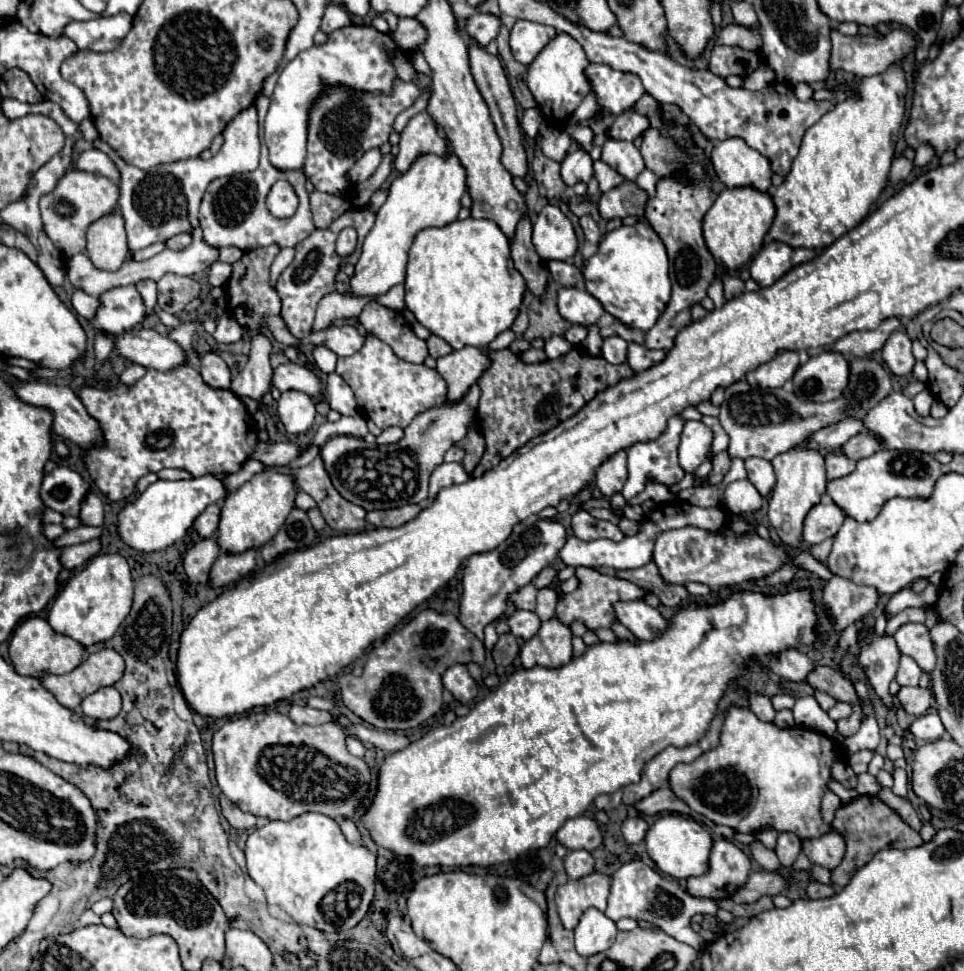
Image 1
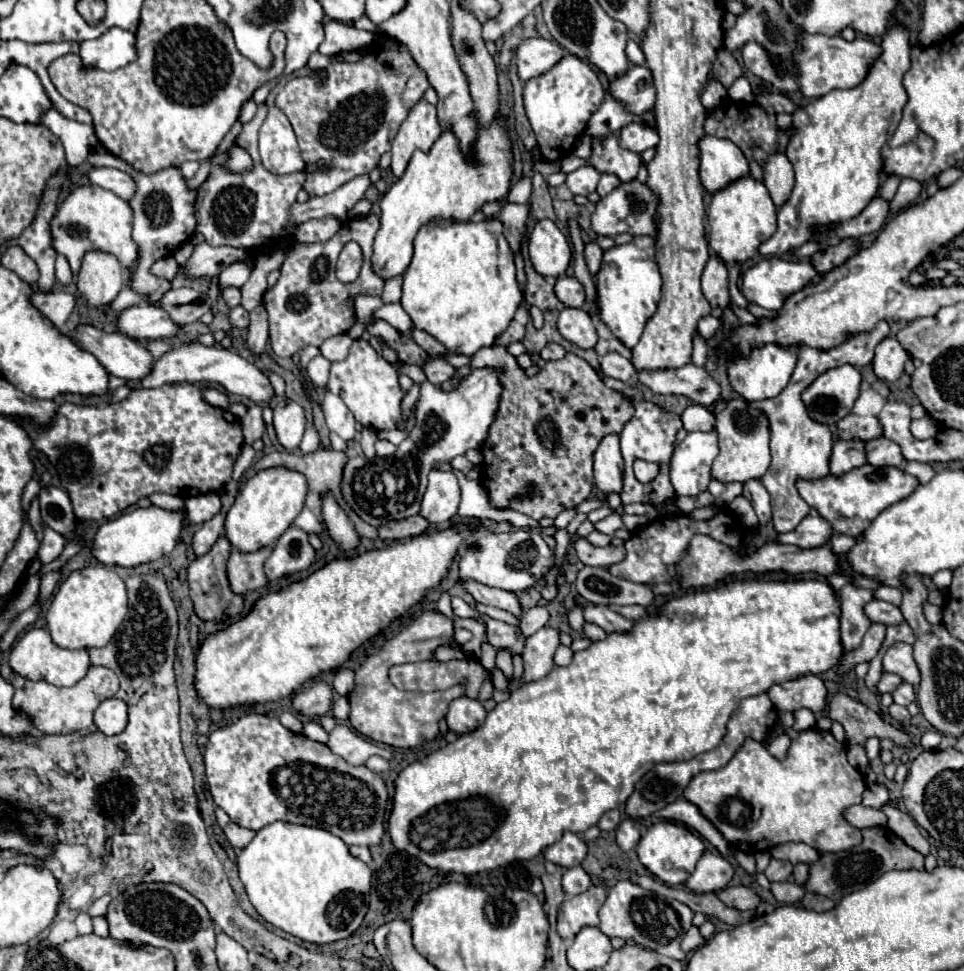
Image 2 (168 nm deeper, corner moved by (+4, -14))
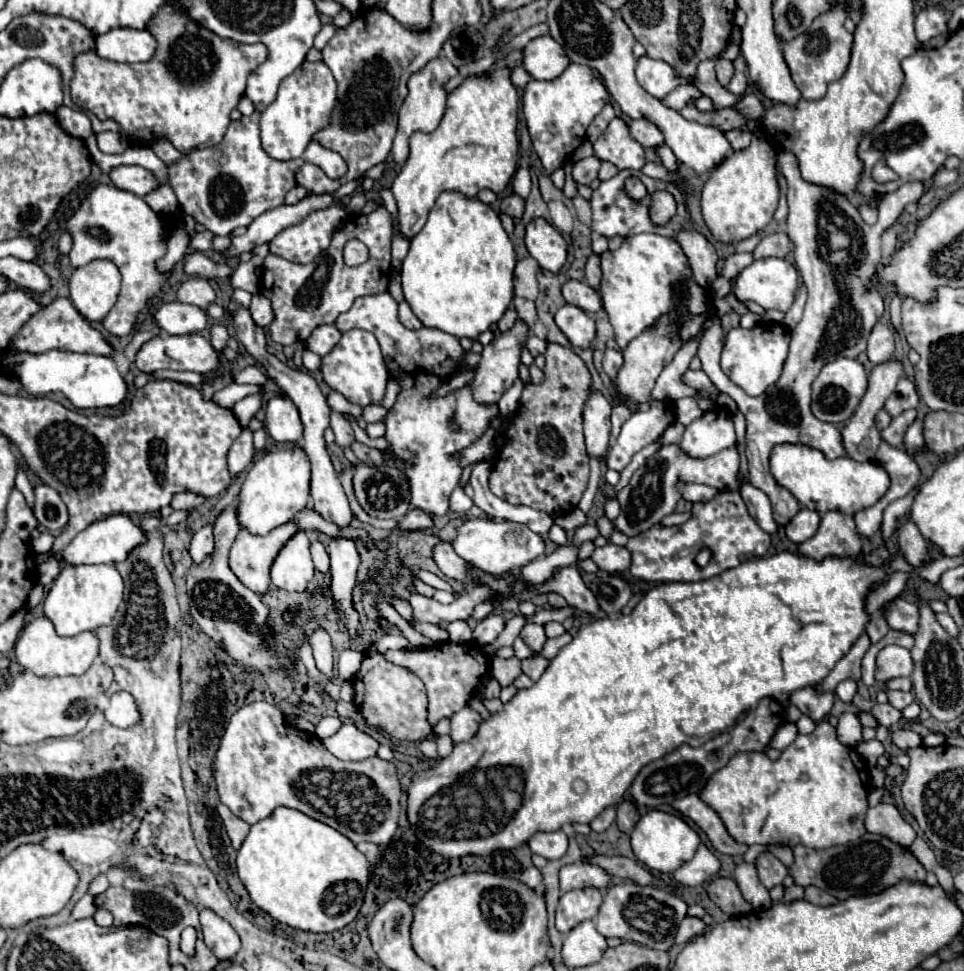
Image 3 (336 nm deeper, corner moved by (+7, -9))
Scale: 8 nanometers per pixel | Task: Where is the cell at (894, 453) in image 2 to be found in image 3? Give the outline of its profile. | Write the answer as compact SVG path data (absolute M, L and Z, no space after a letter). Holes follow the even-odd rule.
M908 409L900 417L894 417L890 421L890 425L886 429L882 429L882 441L886 441L888 445L892 445L896 449L904 449L904 433L906 433L908 425L914 421L914 417L916 417L914 409Z

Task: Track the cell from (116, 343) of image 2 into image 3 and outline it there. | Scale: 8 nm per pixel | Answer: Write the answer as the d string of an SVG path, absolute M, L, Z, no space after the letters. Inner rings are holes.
M56 299L54 303L46 305L22 331L10 341L18 351L30 351L30 353L42 353L50 349L62 349L62 351L74 351L74 353L92 353L92 355L104 355L112 357L116 349L102 337L102 333L92 327L70 303L70 299Z

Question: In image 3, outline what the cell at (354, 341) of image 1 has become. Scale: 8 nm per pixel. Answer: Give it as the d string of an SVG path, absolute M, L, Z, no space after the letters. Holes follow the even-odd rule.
M326 325L326 327L316 327L310 335L310 339L306 339L306 349L318 353L318 355L328 355L340 341L342 333L334 327L334 325Z

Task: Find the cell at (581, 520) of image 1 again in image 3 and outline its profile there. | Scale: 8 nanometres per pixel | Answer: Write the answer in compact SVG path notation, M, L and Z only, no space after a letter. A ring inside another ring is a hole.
M608 543L604 547L596 547L590 559L606 573L628 571L628 567L630 567L630 553L628 553L628 549L626 547L618 547L614 543Z

